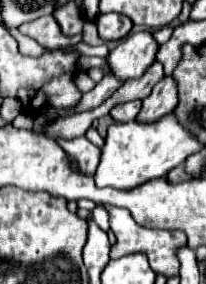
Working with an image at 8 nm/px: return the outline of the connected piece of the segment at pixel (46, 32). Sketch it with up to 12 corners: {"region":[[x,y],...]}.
{"region":[[54,16],[22,24],[22,34],[46,50],[74,46],[82,34],[64,36]]}

